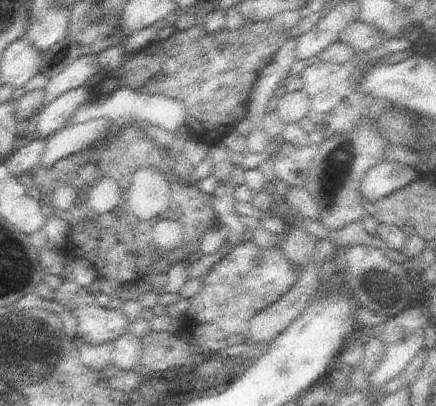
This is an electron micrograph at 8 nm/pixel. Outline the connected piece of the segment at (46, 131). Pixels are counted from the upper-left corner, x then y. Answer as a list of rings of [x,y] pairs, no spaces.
[[[82,85],[78,88],[71,88],[65,94],[51,100],[47,106],[38,111],[39,118],[33,134],[47,140],[62,130],[79,106],[87,101],[90,92],[90,86]]]

